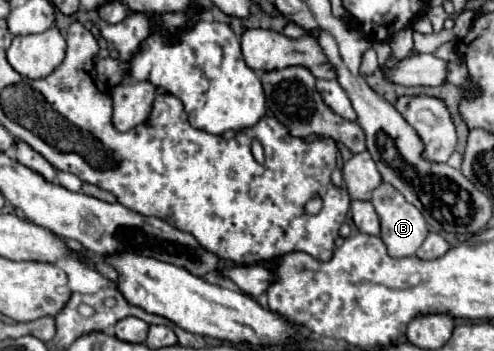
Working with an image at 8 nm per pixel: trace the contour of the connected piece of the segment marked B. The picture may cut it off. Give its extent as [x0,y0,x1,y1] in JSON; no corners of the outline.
[372,184,428,258]

